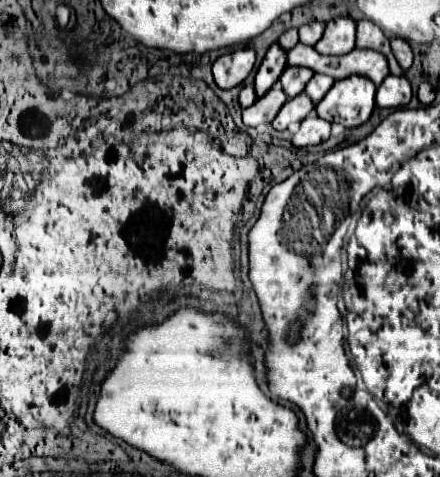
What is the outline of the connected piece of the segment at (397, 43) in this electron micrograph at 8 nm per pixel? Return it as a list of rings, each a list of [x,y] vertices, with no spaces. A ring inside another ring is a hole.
[[[391,39],[391,49],[393,49],[393,55],[395,55],[397,63],[401,65],[401,69],[407,71],[413,63],[413,51],[411,51],[409,43],[405,43],[405,39]]]

